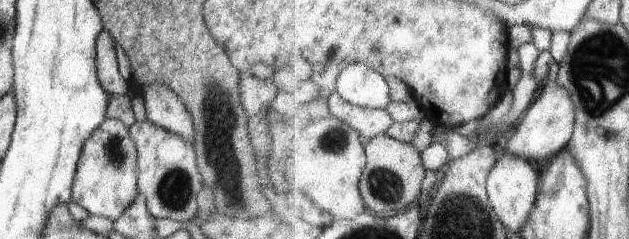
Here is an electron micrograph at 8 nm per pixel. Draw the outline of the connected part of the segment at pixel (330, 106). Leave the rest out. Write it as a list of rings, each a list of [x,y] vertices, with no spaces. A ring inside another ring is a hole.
[[[338,91],[328,98],[321,110],[356,128],[365,141],[386,134],[395,123],[394,116],[388,109],[366,108],[352,104],[344,100]]]

